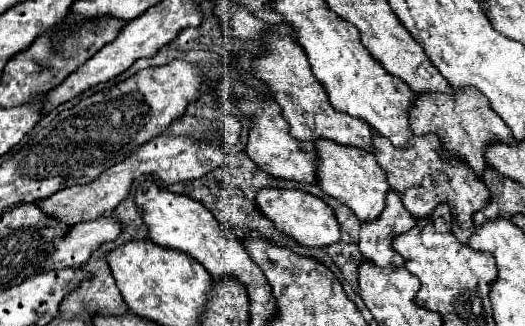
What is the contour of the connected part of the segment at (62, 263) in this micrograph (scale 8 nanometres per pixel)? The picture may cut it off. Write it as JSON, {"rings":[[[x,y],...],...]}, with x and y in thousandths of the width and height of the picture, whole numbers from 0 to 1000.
{"rings":[[[187,666],[179,678],[160,678],[137,690],[126,727],[107,739],[107,770],[91,788],[80,819],[91,825],[126,825],[126,819],[156,819],[171,782],[190,764],[194,745],[217,739],[232,715],[236,690],[217,666]]]}

